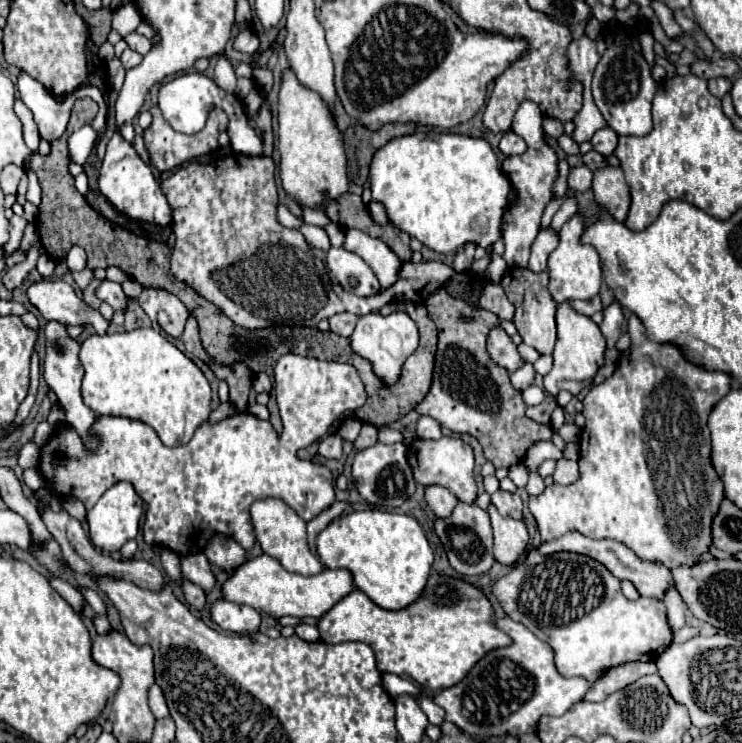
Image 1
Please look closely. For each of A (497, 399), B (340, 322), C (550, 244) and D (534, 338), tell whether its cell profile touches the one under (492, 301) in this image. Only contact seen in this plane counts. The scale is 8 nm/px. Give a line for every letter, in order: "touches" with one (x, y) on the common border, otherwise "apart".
A: touches (488, 310)
B: apart
C: apart
D: touches (508, 299)

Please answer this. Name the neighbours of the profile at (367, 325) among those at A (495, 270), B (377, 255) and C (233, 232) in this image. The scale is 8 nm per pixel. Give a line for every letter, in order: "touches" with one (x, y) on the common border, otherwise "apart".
A: apart
B: apart
C: touches (369, 313)

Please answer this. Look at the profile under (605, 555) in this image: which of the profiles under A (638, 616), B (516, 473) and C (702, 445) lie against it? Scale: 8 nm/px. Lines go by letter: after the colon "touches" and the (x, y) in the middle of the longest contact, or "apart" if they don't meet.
A: touches (587, 556)
B: apart
C: touches (613, 540)

